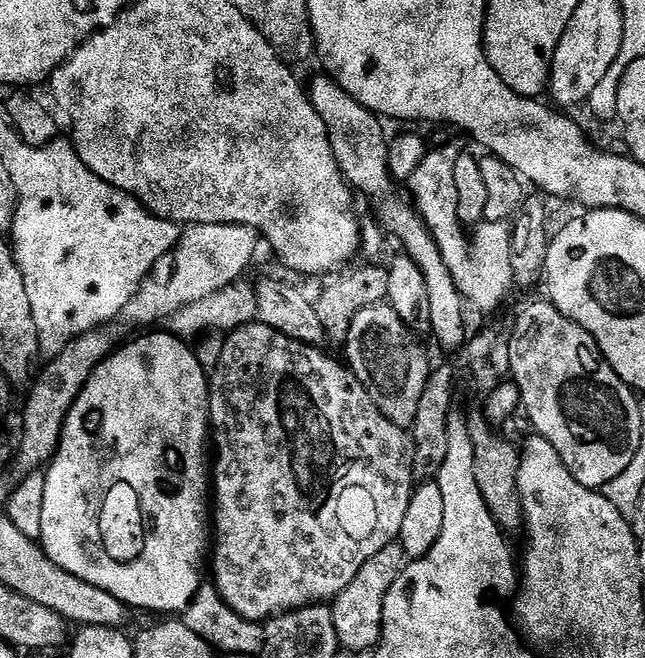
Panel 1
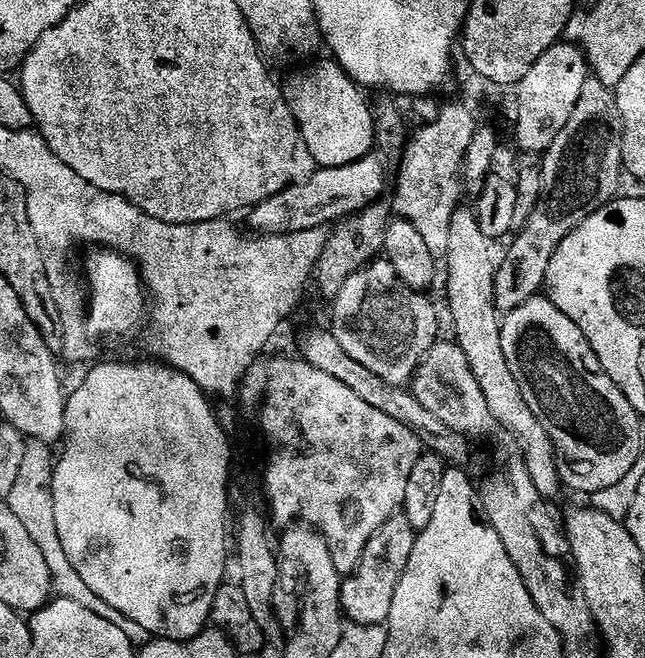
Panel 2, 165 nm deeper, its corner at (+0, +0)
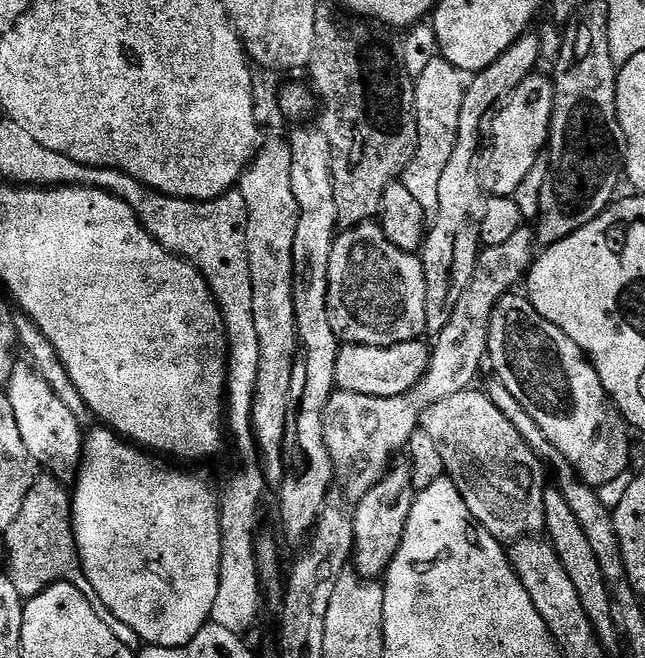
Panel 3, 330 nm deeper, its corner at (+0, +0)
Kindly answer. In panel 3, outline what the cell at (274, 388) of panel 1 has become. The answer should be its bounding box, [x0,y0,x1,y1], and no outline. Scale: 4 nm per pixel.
[324,392,418,501]

